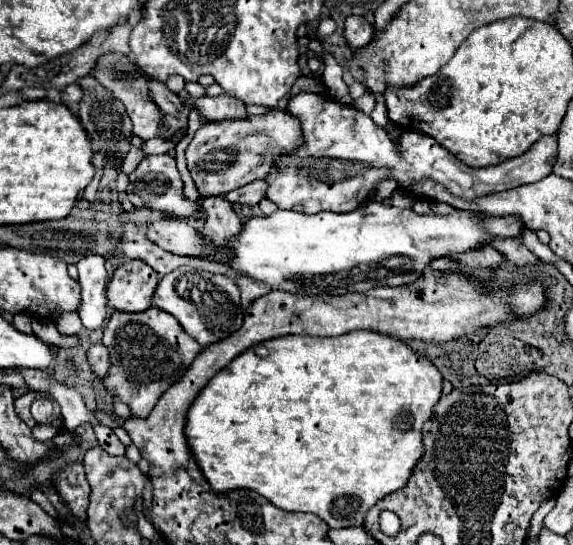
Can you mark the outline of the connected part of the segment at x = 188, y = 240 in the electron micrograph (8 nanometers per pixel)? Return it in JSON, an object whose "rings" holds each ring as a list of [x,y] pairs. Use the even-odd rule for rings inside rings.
{"rings":[[[166,217],[166,219],[150,223],[146,235],[168,253],[182,255],[182,257],[214,259],[210,257],[210,249],[202,245],[200,233],[176,217]]]}

